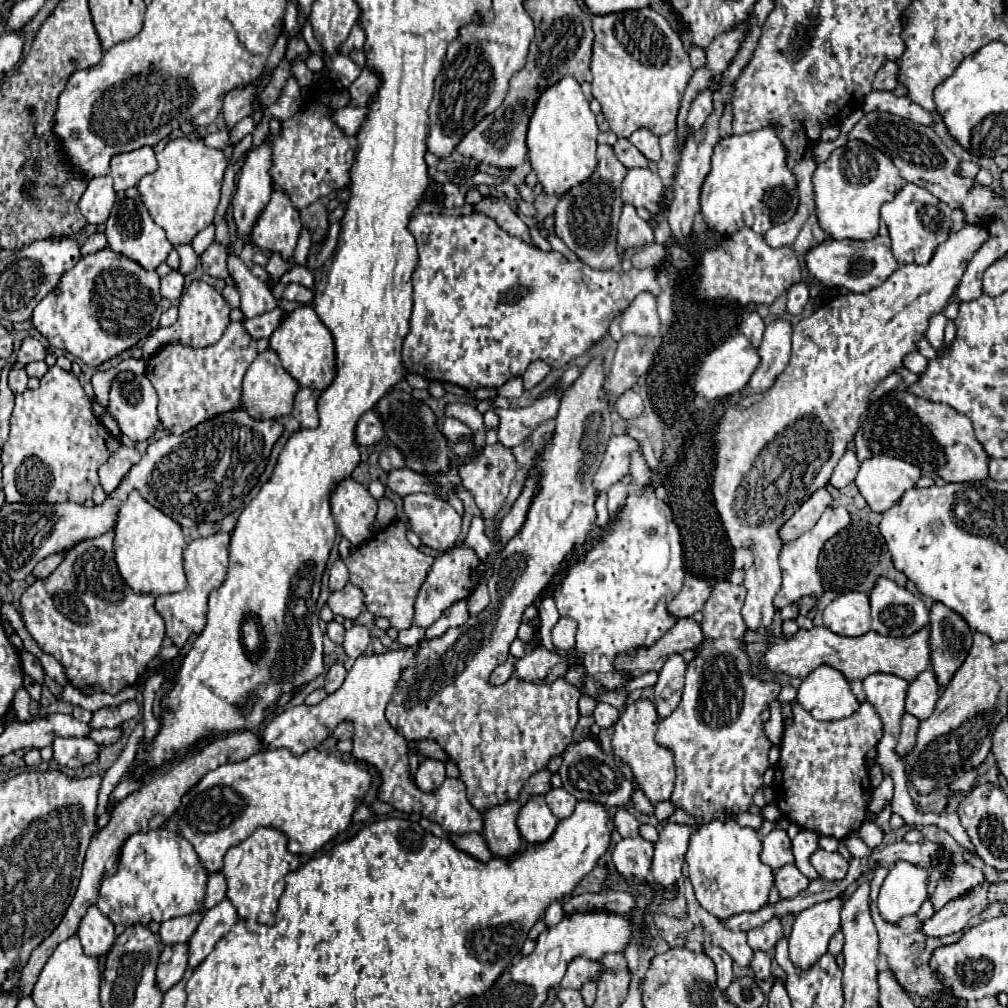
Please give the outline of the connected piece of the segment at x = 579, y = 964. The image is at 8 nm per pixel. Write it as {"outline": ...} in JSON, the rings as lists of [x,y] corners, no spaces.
{"outline":[[[576,958],[572,962],[568,962],[568,968],[566,968],[566,974],[560,982],[560,988],[574,988],[574,990],[580,990],[582,984],[592,978],[596,980],[598,978],[598,972],[600,972],[600,964],[598,962],[590,962],[590,960],[584,960],[584,958]]]}

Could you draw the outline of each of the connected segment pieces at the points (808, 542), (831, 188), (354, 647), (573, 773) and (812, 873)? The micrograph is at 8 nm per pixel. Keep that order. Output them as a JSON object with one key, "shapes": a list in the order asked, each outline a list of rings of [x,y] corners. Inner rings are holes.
{"shapes":[[[[830,506],[826,508],[826,512],[822,514],[822,518],[816,522],[816,526],[808,532],[804,532],[800,538],[796,538],[794,542],[786,544],[782,550],[780,550],[780,568],[782,568],[782,588],[780,592],[776,594],[774,598],[774,608],[776,610],[782,610],[790,604],[796,604],[800,598],[804,596],[814,596],[814,598],[820,598],[824,594],[824,588],[822,588],[822,580],[820,580],[820,574],[818,574],[818,554],[820,550],[824,548],[824,544],[836,536],[842,528],[846,528],[850,524],[850,518],[848,518],[848,510],[844,506]]],[[[850,140],[846,146],[836,148],[826,162],[822,162],[814,172],[814,198],[816,198],[816,214],[820,226],[834,238],[834,240],[872,240],[878,234],[878,220],[880,220],[880,206],[896,196],[900,188],[904,188],[906,180],[900,176],[898,168],[886,158],[878,148],[864,144],[862,140]]],[[[354,624],[350,630],[346,630],[344,636],[344,650],[350,658],[362,656],[362,652],[370,644],[370,628],[364,624]]],[[[586,738],[578,744],[570,744],[564,752],[564,762],[558,770],[564,788],[576,796],[576,800],[592,800],[592,802],[600,802],[600,804],[608,804],[608,806],[626,806],[632,800],[632,794],[636,790],[634,780],[628,780],[624,776],[624,772],[620,770],[620,766],[616,764],[616,760],[612,756],[608,756],[594,740]],[[602,764],[604,764],[604,772],[602,772]],[[604,776],[604,780],[602,780]]],[[[802,830],[796,838],[794,838],[794,858],[796,858],[796,866],[802,874],[806,874],[810,880],[818,878],[818,872],[810,866],[810,856],[812,852],[816,852],[818,848],[818,834],[812,830]]]]}

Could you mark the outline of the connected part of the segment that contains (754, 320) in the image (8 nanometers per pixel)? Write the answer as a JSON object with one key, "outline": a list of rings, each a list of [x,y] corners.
{"outline":[[[752,312],[752,314],[750,314],[748,318],[744,318],[742,324],[740,324],[742,334],[748,336],[748,340],[752,340],[752,344],[756,344],[756,346],[760,346],[760,340],[762,340],[764,328],[766,328],[766,326],[764,326],[762,318],[760,318],[756,312]]]}

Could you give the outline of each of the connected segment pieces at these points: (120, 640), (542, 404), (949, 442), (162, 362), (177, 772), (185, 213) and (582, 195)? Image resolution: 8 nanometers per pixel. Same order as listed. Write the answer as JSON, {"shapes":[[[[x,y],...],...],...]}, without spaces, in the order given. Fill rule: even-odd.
{"shapes":[[[[112,528],[102,536],[78,542],[68,550],[64,562],[48,578],[30,584],[20,598],[24,626],[38,646],[64,666],[68,682],[84,694],[108,692],[116,696],[126,686],[134,684],[144,674],[148,662],[158,656],[160,644],[164,640],[164,620],[154,610],[154,596],[136,594],[124,582],[114,562],[112,542]]],[[[550,394],[538,398],[534,406],[528,408],[514,408],[514,410],[496,408],[496,414],[500,416],[498,442],[504,444],[506,448],[514,448],[522,444],[540,424],[556,418],[558,406],[560,406],[558,394]]],[[[894,390],[868,408],[856,432],[856,448],[858,462],[880,454],[896,456],[916,464],[924,476],[936,474],[944,482],[974,482],[988,478],[990,456],[976,440],[972,422],[944,404],[922,400],[904,390]]],[[[230,322],[214,346],[192,350],[184,348],[182,344],[170,344],[168,348],[156,352],[146,364],[146,376],[160,398],[158,416],[162,426],[180,436],[196,428],[196,424],[212,420],[212,416],[218,416],[220,412],[232,412],[232,408],[240,408],[242,376],[256,354],[256,340],[244,332],[242,322]]],[[[230,732],[226,736],[220,736],[216,740],[212,740],[208,746],[202,748],[202,752],[194,754],[192,758],[186,758],[182,762],[178,762],[176,766],[166,768],[160,774],[154,774],[148,782],[144,782],[136,792],[132,792],[128,798],[120,800],[114,810],[112,810],[112,818],[110,822],[98,830],[98,834],[94,834],[90,848],[86,852],[86,862],[82,868],[82,878],[80,878],[80,886],[76,890],[76,896],[68,908],[68,912],[64,914],[60,926],[32,952],[30,960],[26,962],[26,966],[20,970],[20,980],[16,984],[16,988],[20,988],[20,998],[26,998],[32,994],[32,988],[38,980],[38,974],[42,970],[42,966],[46,964],[46,960],[50,958],[50,954],[54,952],[54,948],[64,942],[66,938],[74,936],[78,930],[78,924],[86,912],[88,906],[96,904],[98,898],[98,886],[100,886],[100,878],[104,874],[112,874],[116,872],[116,864],[118,864],[118,854],[120,854],[120,846],[126,840],[126,836],[134,834],[134,832],[148,832],[154,828],[160,828],[182,804],[184,794],[188,794],[200,780],[204,774],[216,770],[222,764],[230,764],[230,762],[240,762],[246,760],[248,756],[256,754],[258,750],[262,750],[262,742],[258,740],[258,736],[254,736],[252,732]]],[[[182,136],[170,140],[166,148],[156,154],[156,158],[158,170],[144,176],[138,184],[138,190],[146,208],[150,210],[152,220],[166,232],[168,240],[174,246],[190,244],[200,230],[214,222],[224,170],[228,166],[226,154],[218,148],[206,146],[204,138],[192,140],[188,136]]],[[[598,146],[596,152],[596,172],[576,188],[568,190],[564,196],[560,196],[556,206],[556,236],[564,240],[564,244],[588,266],[596,270],[608,270],[622,264],[624,254],[618,252],[616,236],[618,236],[618,220],[622,214],[622,196],[620,196],[620,184],[624,182],[626,168],[618,162],[610,146]]]]}

